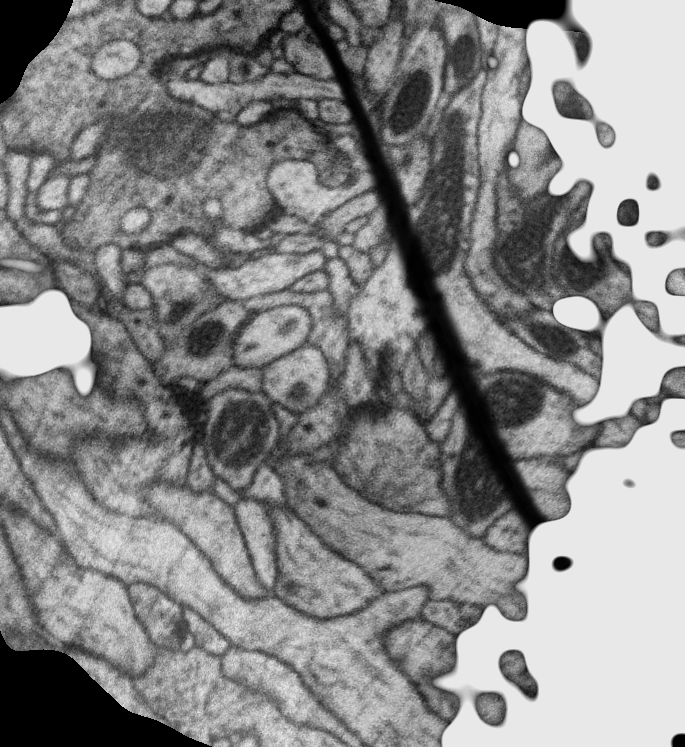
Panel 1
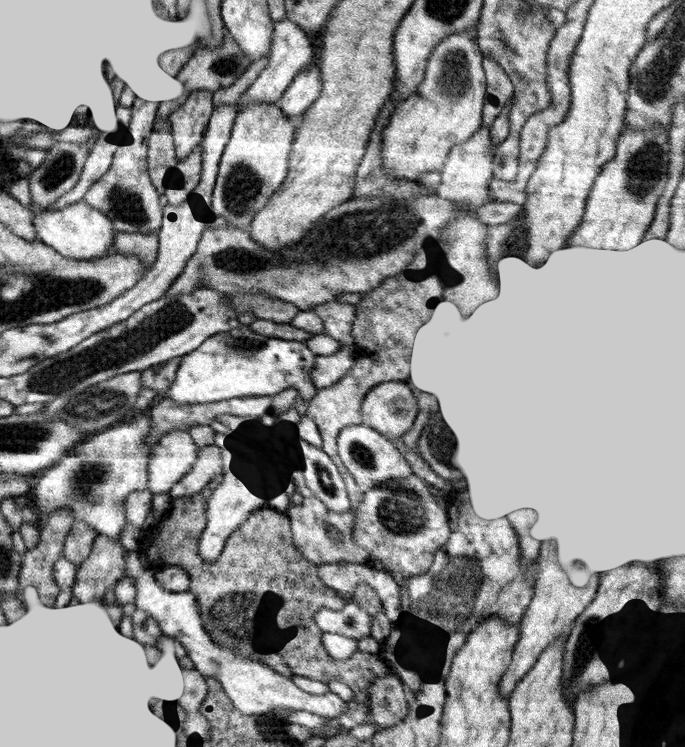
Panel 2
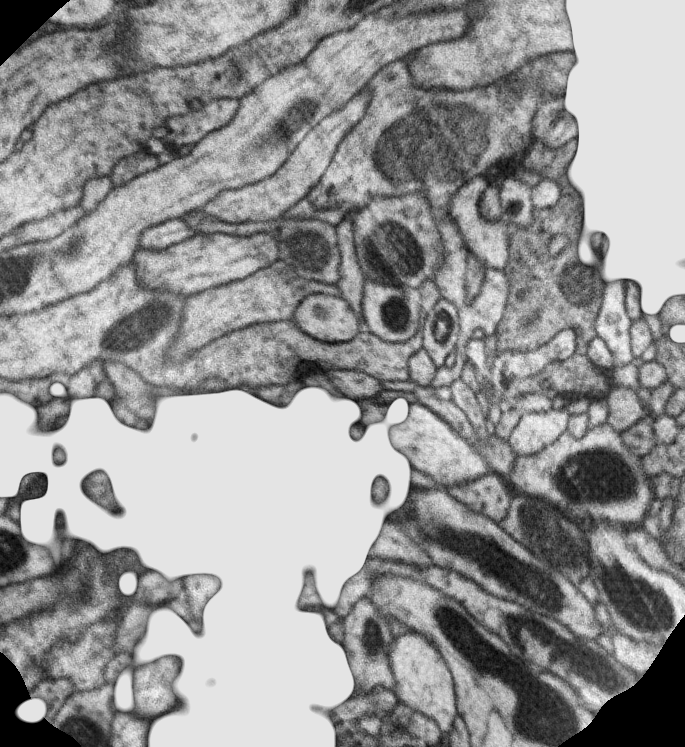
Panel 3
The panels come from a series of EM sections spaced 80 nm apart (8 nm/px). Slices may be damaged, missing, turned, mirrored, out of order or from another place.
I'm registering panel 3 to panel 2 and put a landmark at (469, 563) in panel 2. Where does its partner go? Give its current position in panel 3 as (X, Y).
(382, 159)

